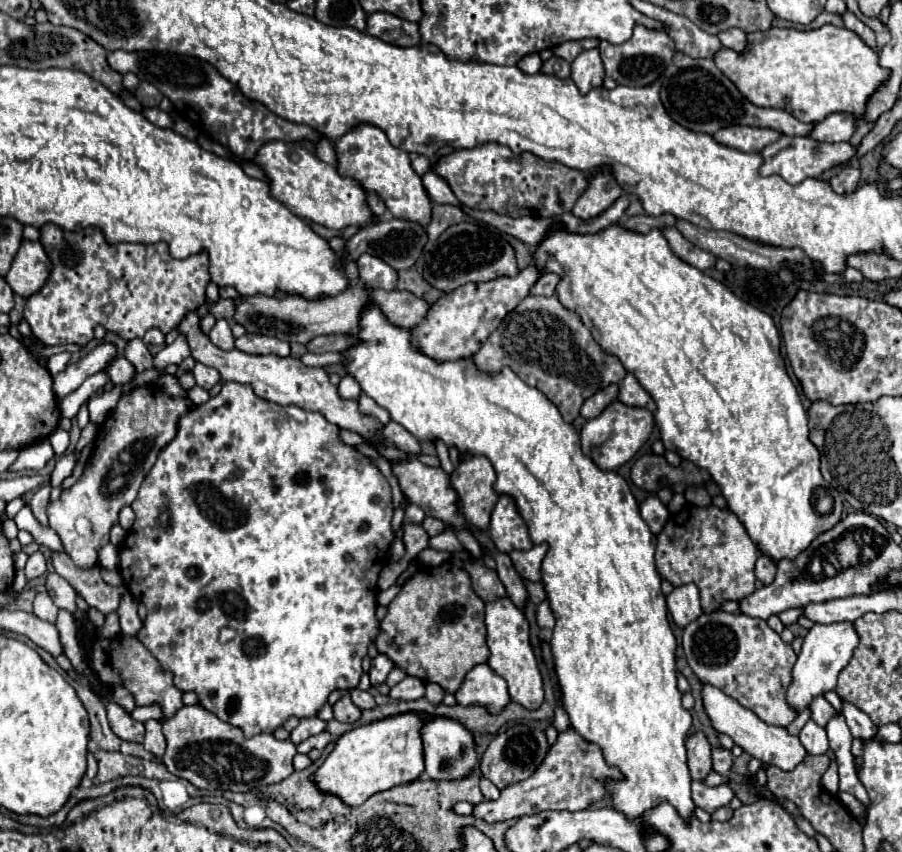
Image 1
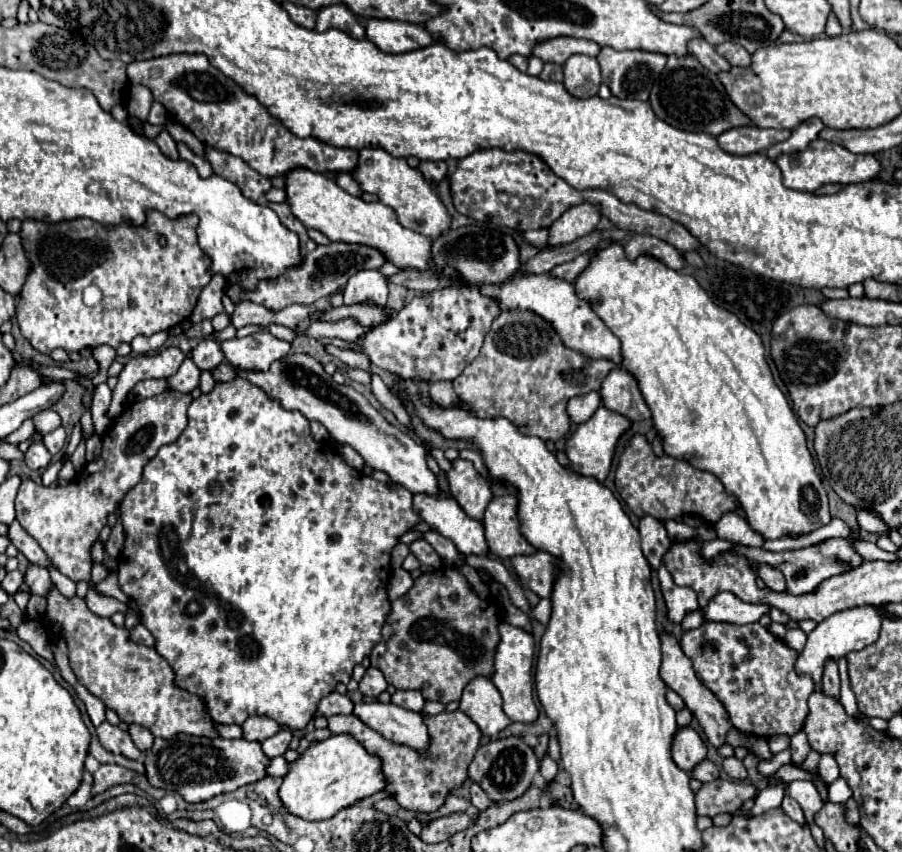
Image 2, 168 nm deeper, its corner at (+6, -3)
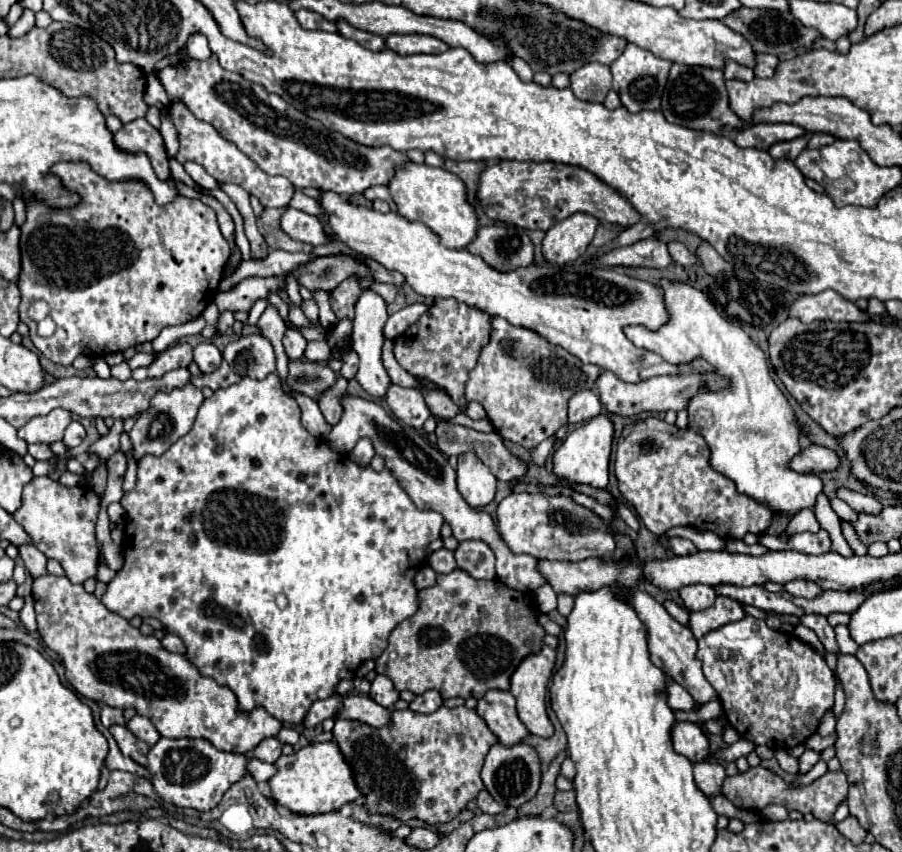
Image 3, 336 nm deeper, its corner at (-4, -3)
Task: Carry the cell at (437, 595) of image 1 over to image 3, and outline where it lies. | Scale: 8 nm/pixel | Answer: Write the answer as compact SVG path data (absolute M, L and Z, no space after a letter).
M455 569L449 575L437 575L433 587L419 591L419 609L413 617L401 621L391 637L389 647L377 657L375 671L387 675L397 691L409 689L415 695L427 689L437 689L443 699L449 697L475 697L479 699L489 689L509 689L509 675L517 663L541 647L545 631L535 619L535 603L531 595L513 591L501 581L479 581L467 571Z

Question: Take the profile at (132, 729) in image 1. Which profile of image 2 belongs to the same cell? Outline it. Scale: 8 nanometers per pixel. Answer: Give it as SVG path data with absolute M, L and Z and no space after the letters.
M103 721L97 727L97 737L103 743L103 747L115 755L125 755L127 759L141 759L143 757L143 753L133 745L129 733L119 729L117 725Z

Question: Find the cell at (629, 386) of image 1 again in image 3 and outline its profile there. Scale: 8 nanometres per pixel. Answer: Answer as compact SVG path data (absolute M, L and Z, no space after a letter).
M603 371L597 379L597 389L599 389L599 399L603 407L613 413L613 415L625 415L633 417L643 411L647 413L661 413L661 411L681 411L687 407L687 401L697 393L697 389L707 383L711 389L721 389L725 387L725 379L717 375L699 375L699 373L687 373L687 375L665 375L665 377L651 377L643 379L639 383L625 383L611 371Z

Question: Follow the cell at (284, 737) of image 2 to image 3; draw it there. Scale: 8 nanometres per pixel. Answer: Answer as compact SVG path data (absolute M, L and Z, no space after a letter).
M269 737L269 739L261 741L261 743L255 747L253 755L255 755L257 759L261 759L261 761L275 763L275 761L281 757L281 747L283 747L283 743L281 743L277 737Z

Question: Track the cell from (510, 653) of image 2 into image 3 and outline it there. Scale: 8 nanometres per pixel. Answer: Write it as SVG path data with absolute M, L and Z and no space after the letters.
M541 645L541 649L533 655L527 655L519 663L515 673L511 675L511 689L509 691L517 699L519 719L525 723L529 733L539 735L539 737L551 737L553 735L553 725L547 717L547 707L545 707L545 693L547 693L547 683L549 683L553 665L555 665L555 649L551 649L549 645Z

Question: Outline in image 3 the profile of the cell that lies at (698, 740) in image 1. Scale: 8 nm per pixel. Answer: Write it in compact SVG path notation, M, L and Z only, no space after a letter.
M675 723L671 731L671 741L677 753L685 755L691 763L705 761L711 753L711 745L707 735L697 723Z

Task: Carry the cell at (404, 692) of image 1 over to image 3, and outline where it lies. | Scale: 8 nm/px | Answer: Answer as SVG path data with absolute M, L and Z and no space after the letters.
M425 691L421 695L417 695L411 703L409 703L409 709L411 711L417 711L417 713L433 713L435 709L439 709L443 705L443 699L437 691Z

